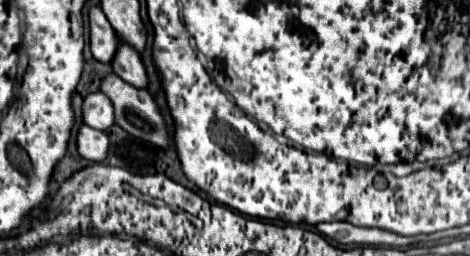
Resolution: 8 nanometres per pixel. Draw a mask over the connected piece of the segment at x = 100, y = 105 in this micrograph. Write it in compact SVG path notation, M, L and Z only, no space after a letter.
M100 93L86 95L82 103L82 121L88 127L100 129L100 131L106 131L110 125L114 125L112 103L108 103L106 95L100 95Z

